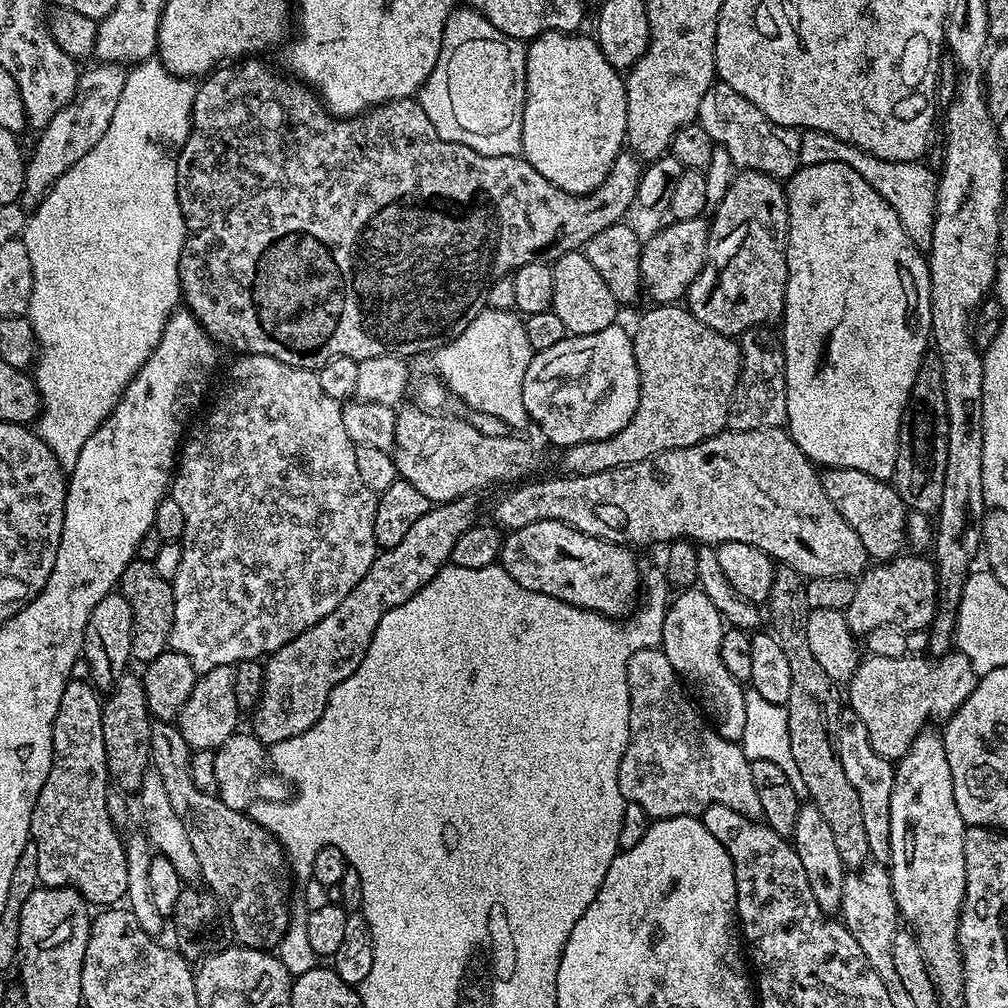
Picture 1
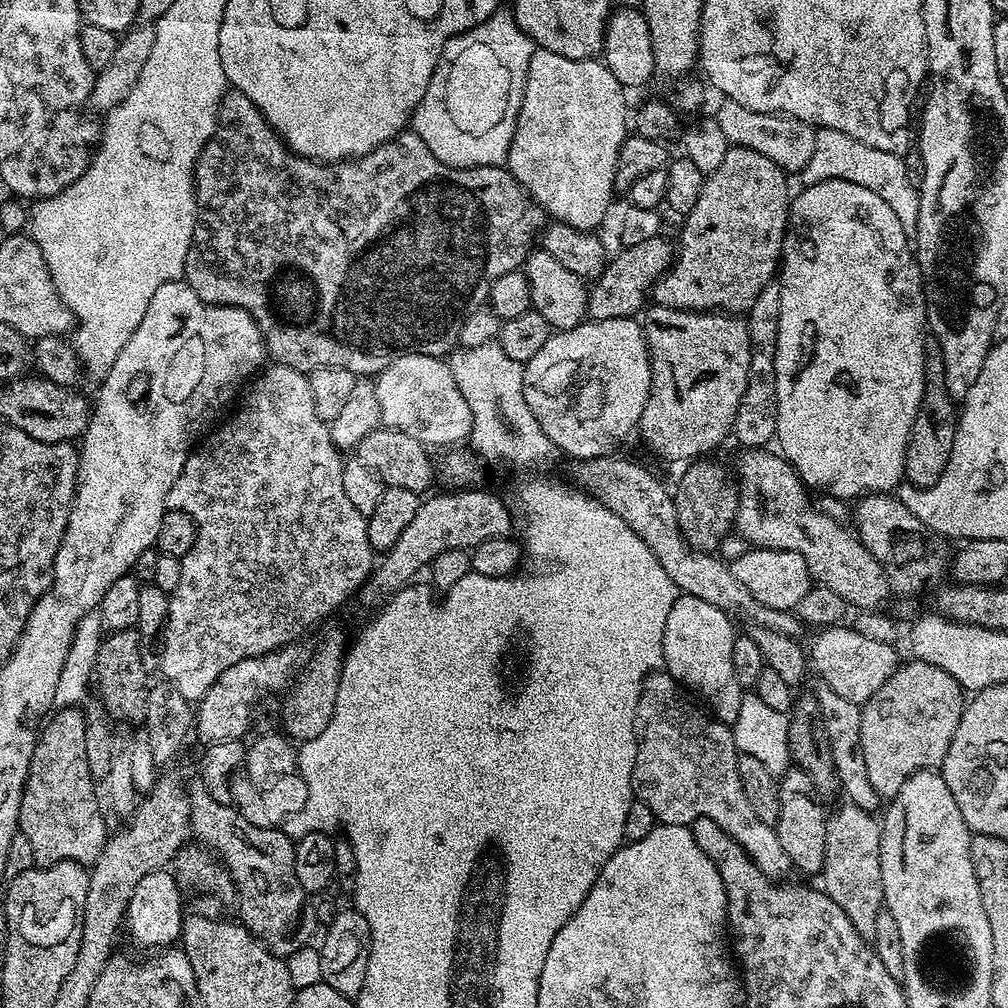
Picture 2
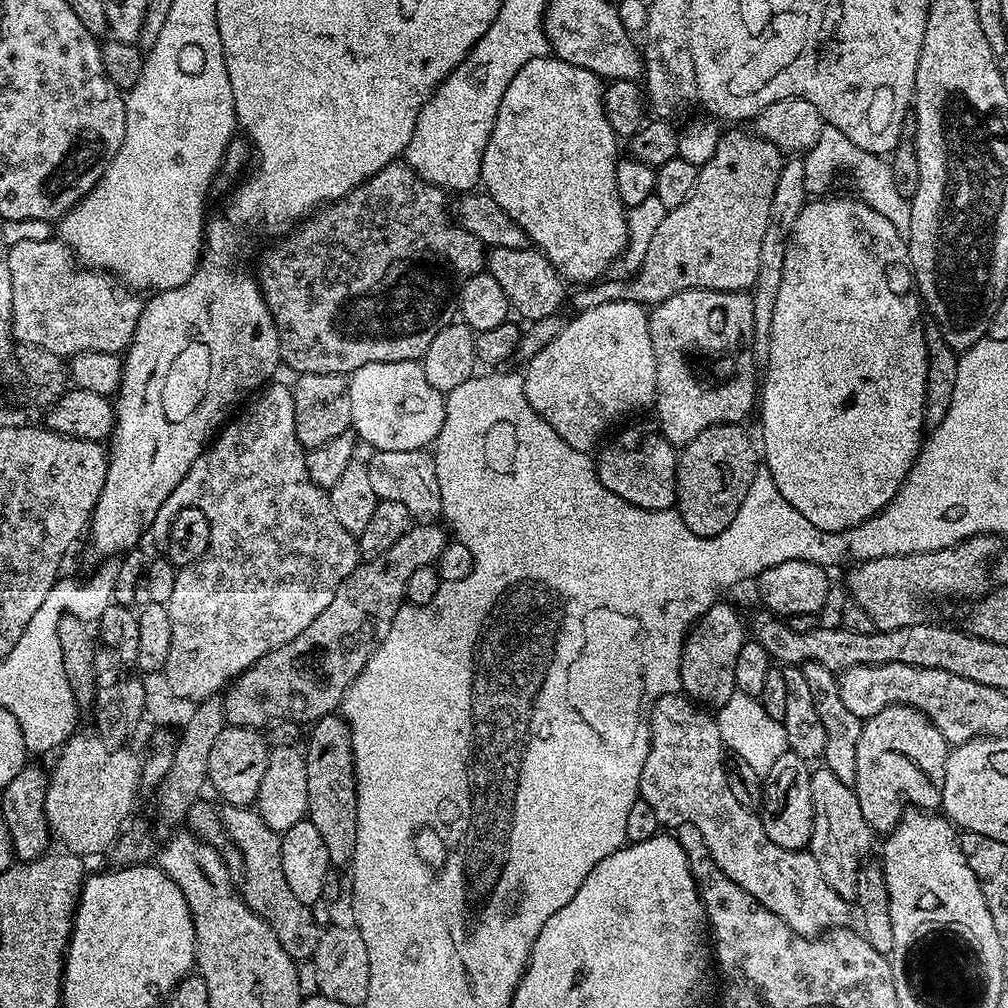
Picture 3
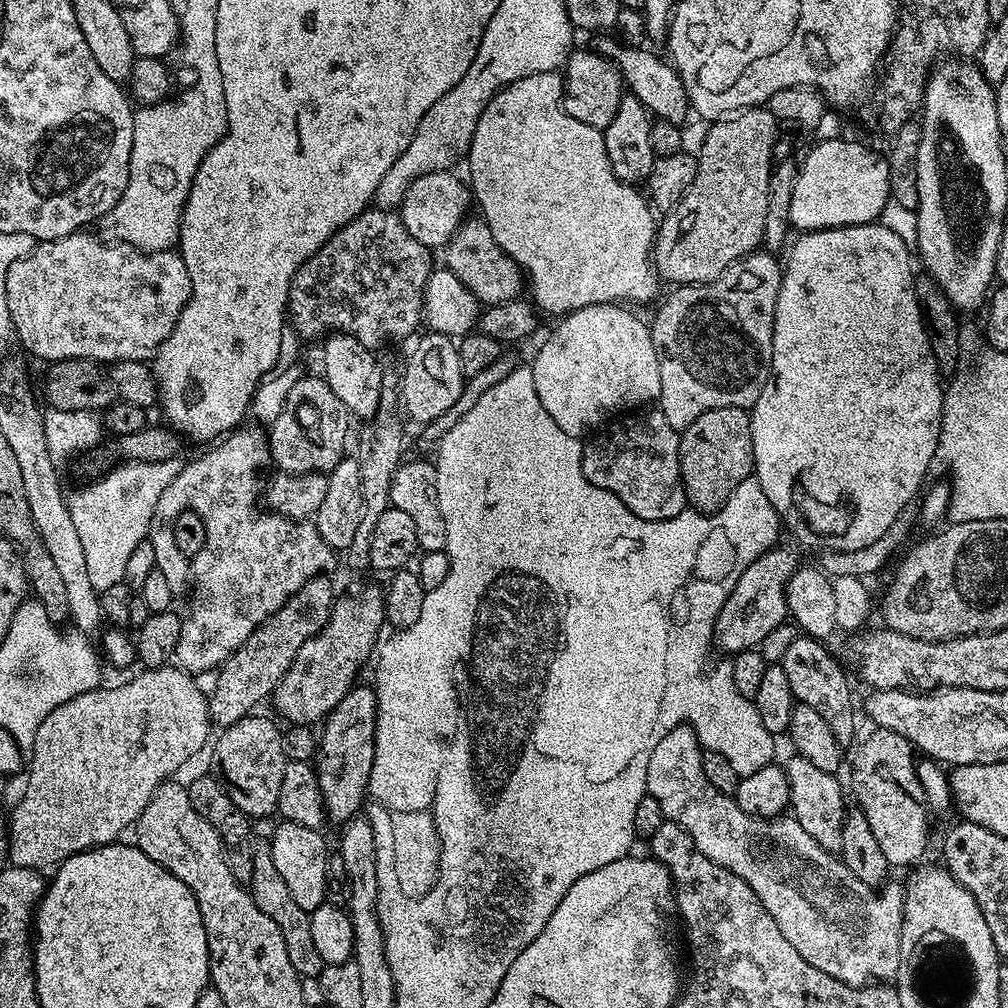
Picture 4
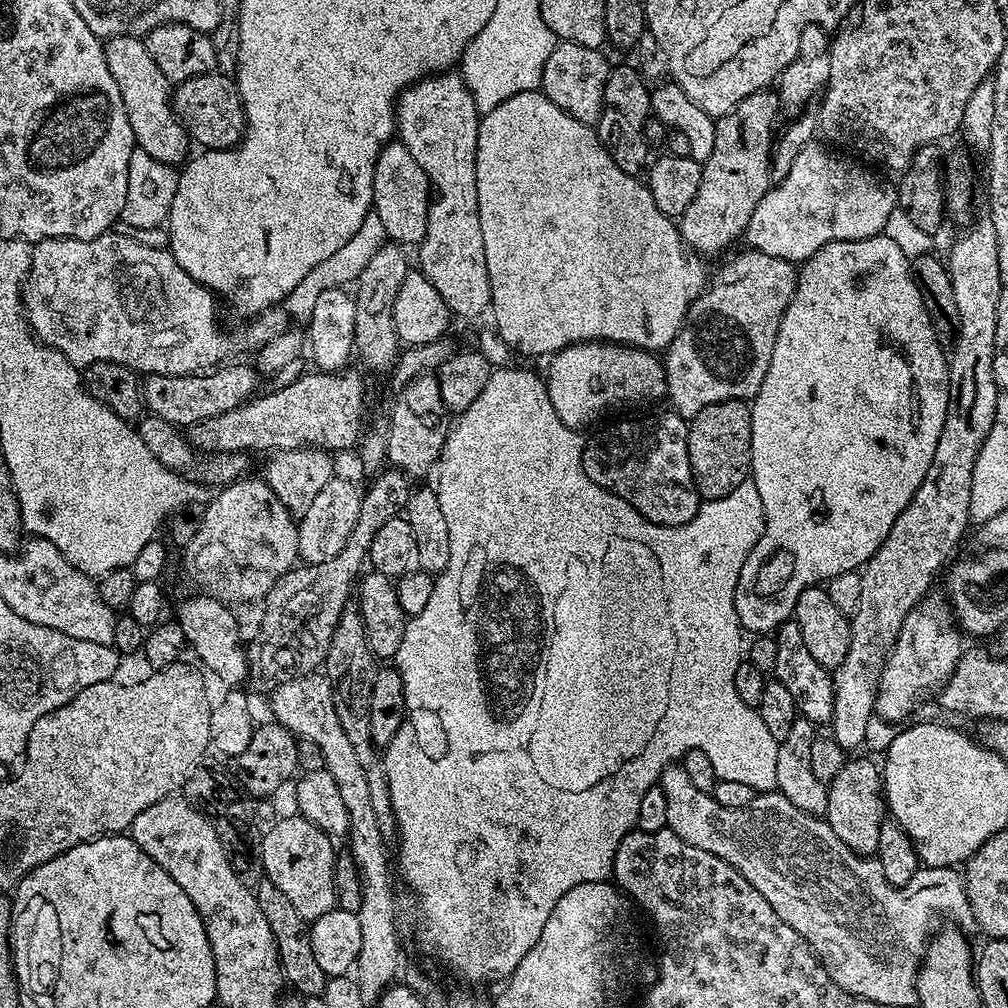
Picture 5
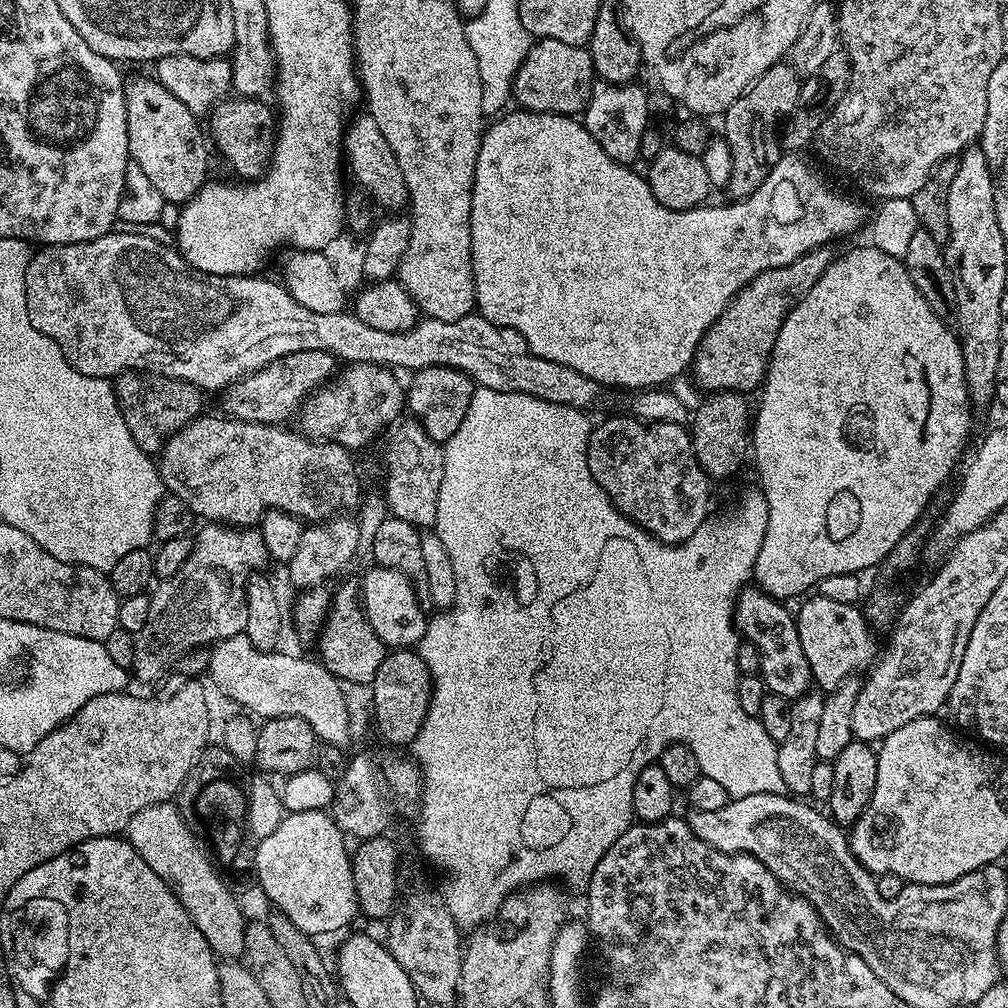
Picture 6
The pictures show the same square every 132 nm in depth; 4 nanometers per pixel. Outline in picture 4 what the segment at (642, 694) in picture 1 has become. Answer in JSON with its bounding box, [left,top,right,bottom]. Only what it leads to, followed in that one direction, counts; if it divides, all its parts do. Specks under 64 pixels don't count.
[646,724,904,988]

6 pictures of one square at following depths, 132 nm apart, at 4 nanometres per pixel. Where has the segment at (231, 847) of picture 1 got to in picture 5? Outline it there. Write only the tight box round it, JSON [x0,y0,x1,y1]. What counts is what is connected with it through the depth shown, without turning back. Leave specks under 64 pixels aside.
[254,878,329,998]

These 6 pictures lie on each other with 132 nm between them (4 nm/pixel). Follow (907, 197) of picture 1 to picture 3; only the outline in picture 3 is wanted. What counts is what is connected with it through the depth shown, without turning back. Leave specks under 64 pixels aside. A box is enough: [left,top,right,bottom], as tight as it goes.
[803,127,911,226]

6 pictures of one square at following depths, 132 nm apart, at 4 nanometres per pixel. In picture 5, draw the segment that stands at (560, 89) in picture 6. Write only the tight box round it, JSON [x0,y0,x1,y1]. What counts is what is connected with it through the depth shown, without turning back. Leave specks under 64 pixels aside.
[540,40,610,125]

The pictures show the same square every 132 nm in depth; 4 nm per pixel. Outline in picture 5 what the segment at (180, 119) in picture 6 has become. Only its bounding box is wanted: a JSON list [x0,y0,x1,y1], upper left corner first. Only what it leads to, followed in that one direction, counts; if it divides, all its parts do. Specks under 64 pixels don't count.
[103,36,190,165]

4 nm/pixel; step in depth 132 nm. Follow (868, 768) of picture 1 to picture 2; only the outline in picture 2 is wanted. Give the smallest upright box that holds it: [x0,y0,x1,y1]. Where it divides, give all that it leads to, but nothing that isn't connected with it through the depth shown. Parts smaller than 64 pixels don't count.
[814,682,882,813]

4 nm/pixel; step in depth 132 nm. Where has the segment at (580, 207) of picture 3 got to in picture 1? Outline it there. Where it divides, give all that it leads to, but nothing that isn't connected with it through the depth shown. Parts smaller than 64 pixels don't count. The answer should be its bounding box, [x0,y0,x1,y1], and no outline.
[522,32,628,194]

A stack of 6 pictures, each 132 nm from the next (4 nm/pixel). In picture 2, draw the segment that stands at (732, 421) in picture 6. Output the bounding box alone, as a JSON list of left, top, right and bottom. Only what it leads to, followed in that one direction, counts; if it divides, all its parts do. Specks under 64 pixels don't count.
[672,458,740,553]

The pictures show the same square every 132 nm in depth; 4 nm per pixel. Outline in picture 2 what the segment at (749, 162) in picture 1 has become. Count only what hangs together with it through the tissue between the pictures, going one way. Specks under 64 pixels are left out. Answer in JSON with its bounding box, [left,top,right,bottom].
[714,99,816,174]

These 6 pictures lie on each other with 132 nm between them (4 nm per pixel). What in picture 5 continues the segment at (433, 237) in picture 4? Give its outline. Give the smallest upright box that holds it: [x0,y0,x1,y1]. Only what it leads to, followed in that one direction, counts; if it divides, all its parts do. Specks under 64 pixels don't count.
[372,142,434,246]

